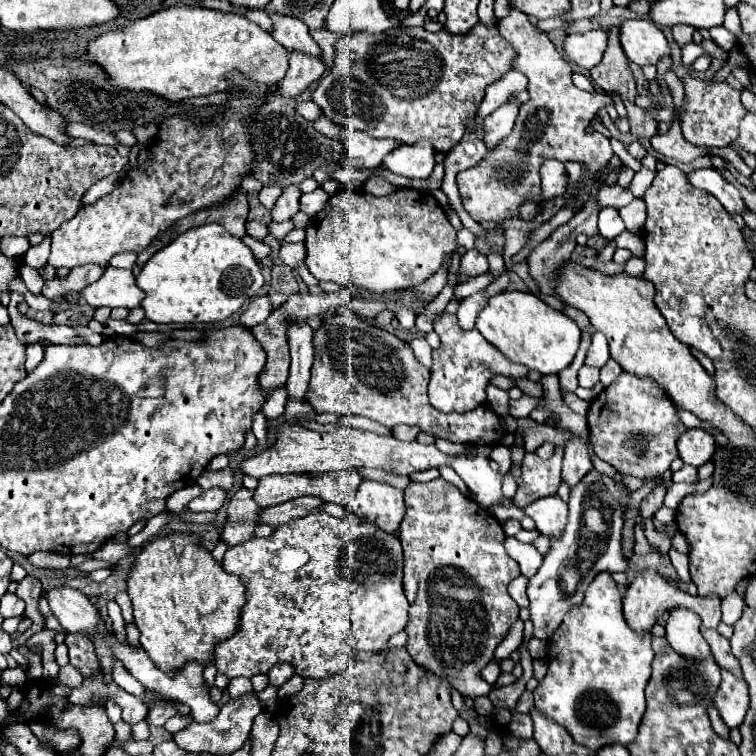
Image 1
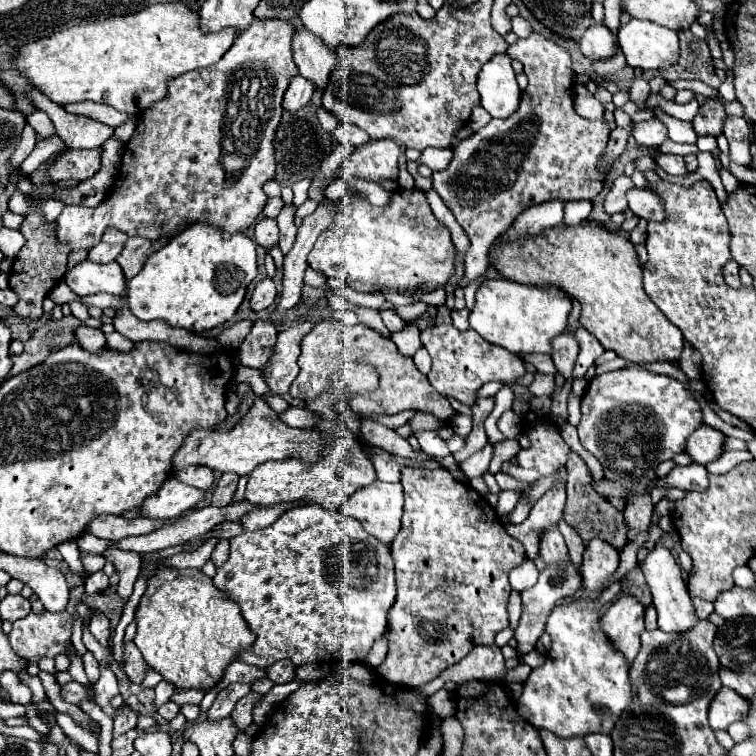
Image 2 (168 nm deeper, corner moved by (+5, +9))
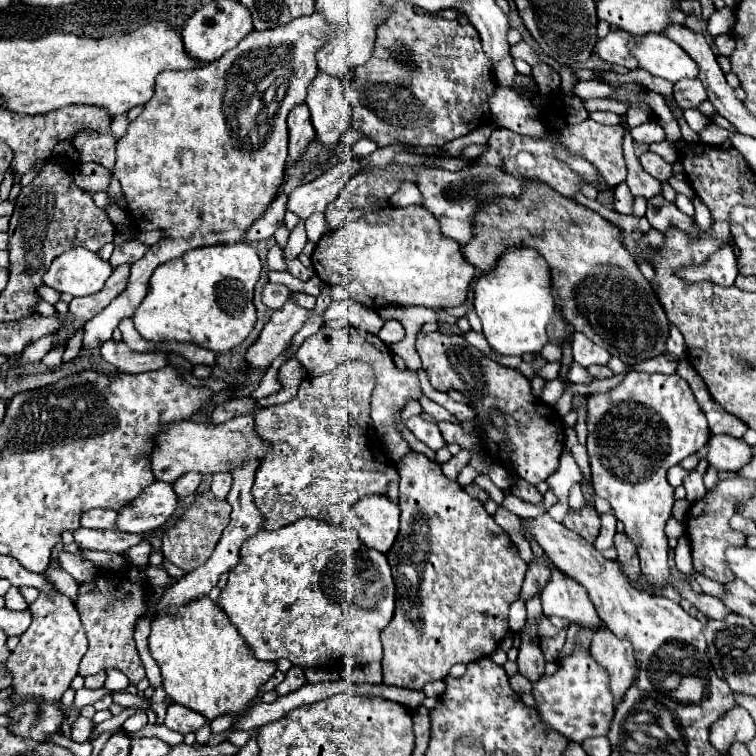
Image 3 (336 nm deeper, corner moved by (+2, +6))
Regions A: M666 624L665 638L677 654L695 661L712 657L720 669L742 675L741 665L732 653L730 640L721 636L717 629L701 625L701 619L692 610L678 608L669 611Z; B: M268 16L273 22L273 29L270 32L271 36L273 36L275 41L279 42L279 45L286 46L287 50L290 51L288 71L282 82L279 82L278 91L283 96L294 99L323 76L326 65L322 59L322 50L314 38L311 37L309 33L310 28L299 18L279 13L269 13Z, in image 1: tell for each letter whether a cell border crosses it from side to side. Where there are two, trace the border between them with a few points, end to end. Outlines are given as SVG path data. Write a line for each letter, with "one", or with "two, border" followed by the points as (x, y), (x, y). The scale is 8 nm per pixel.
A: two, border (701, 625), (699, 627), (700, 634), (706, 641), (712, 656)
B: two, border (290, 52), (299, 50), (321, 57)

